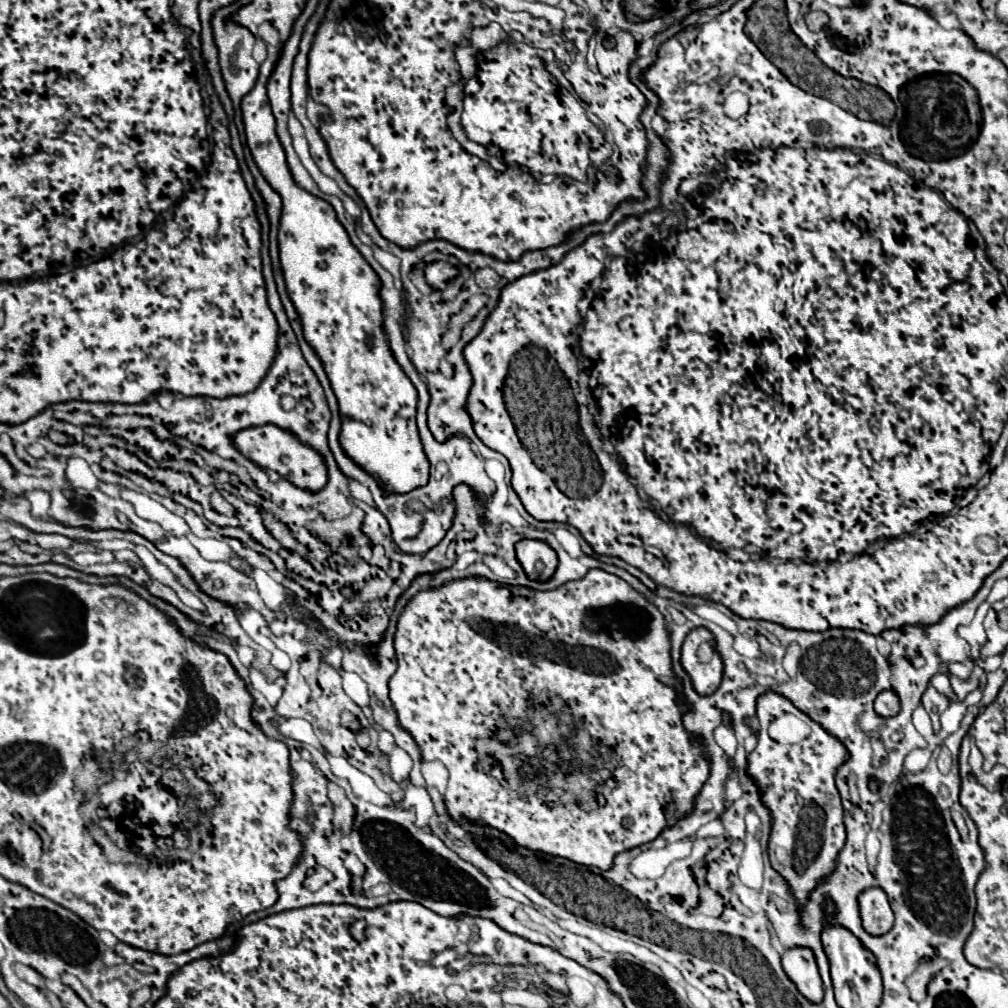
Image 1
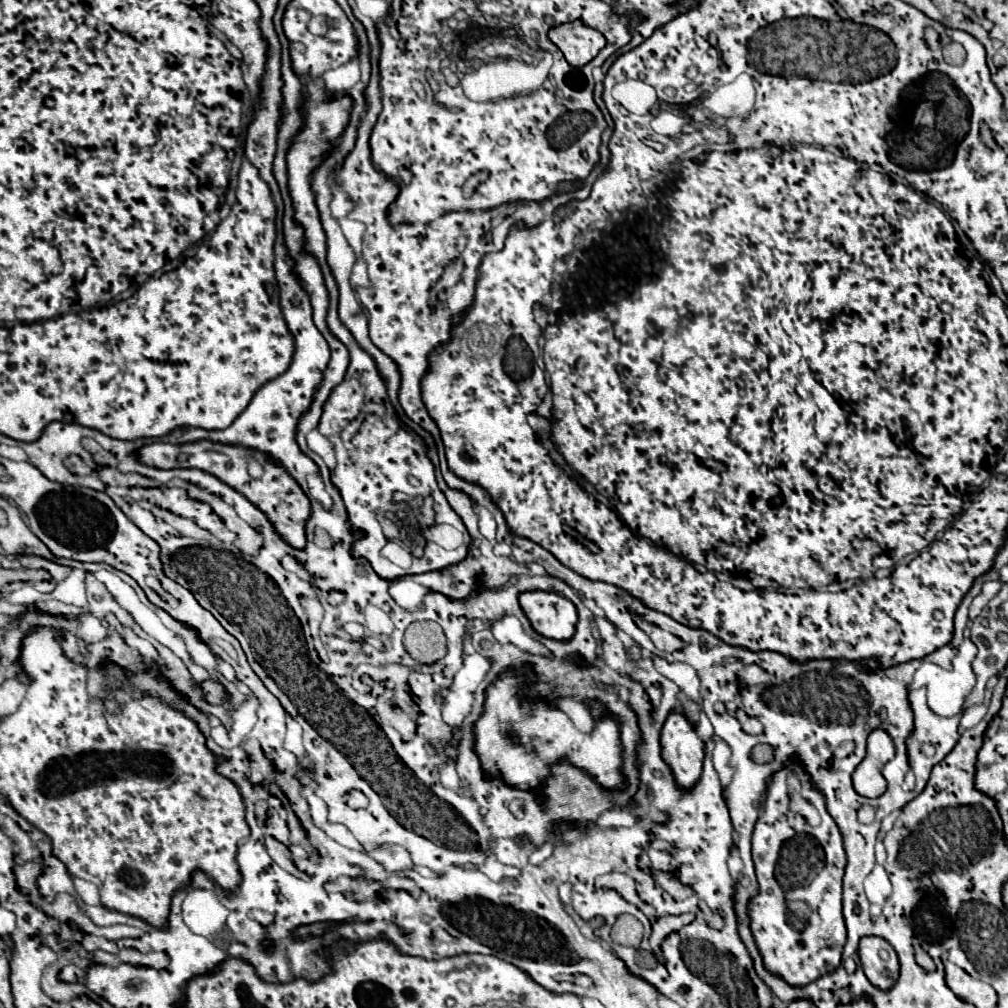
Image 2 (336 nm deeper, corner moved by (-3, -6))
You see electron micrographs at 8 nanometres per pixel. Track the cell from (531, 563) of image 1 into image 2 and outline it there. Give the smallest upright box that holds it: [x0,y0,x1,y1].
[519,591,577,641]

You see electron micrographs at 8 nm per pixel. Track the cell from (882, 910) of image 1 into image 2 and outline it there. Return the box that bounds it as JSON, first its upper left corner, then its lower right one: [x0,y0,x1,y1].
[859,937,899,991]

